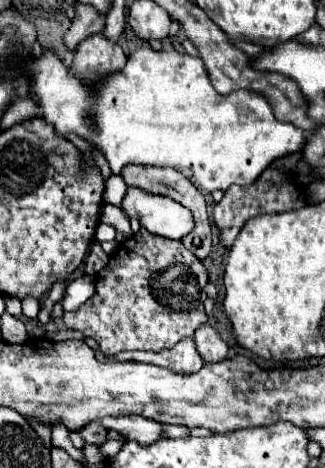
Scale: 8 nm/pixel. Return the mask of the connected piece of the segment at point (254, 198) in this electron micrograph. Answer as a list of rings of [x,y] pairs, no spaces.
[[[268,166],[260,178],[250,184],[250,186],[230,186],[226,192],[224,192],[224,198],[220,204],[214,206],[214,222],[216,226],[220,228],[220,236],[222,236],[222,242],[226,248],[232,246],[236,234],[240,232],[242,224],[248,220],[248,218],[254,218],[258,214],[278,214],[278,212],[288,212],[288,210],[296,210],[296,208],[302,208],[306,204],[304,200],[304,194],[300,190],[296,190],[290,182],[290,176],[278,172],[274,166]]]

